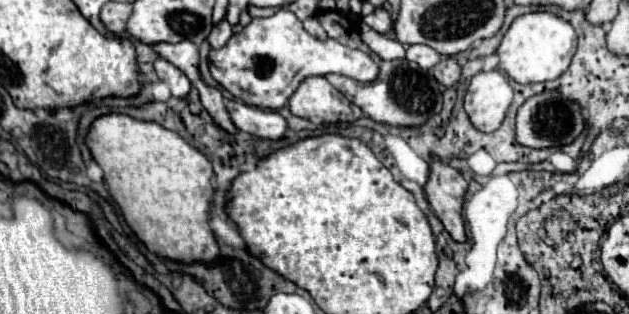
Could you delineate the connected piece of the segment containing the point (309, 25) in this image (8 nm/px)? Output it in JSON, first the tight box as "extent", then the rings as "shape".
{"extent":[304,17,328,41],"shape":[[[310,17],[310,19],[306,19],[304,21],[304,29],[312,35],[312,37],[316,37],[316,39],[320,39],[320,41],[324,41],[328,35],[326,35],[326,31],[322,29],[322,25],[318,23],[318,19],[316,17]]]}

